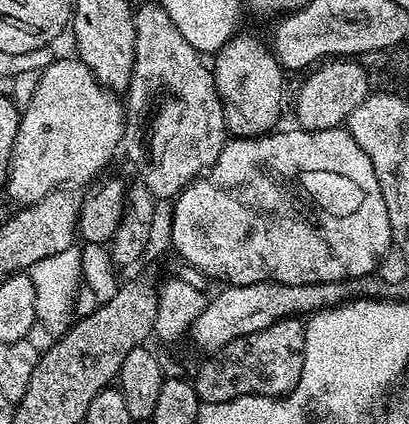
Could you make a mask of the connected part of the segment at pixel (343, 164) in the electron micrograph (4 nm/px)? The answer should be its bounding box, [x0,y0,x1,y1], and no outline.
[170,127,392,287]

